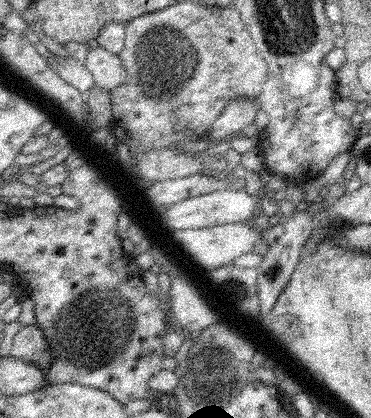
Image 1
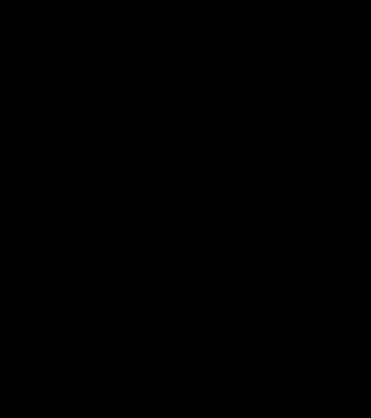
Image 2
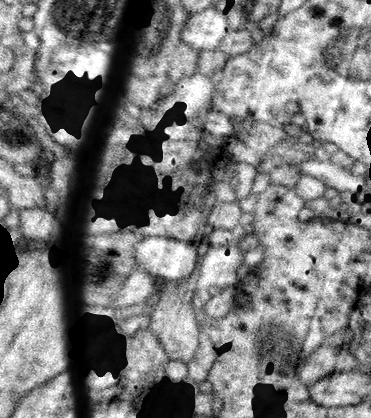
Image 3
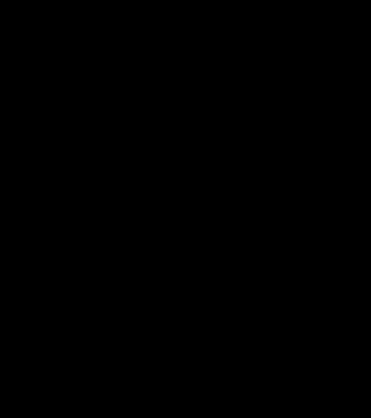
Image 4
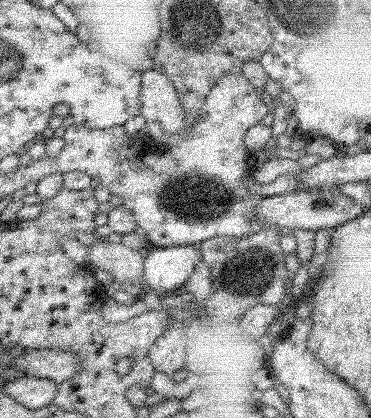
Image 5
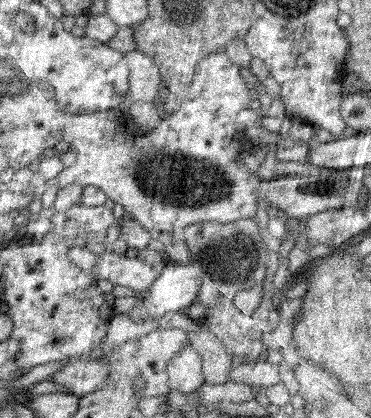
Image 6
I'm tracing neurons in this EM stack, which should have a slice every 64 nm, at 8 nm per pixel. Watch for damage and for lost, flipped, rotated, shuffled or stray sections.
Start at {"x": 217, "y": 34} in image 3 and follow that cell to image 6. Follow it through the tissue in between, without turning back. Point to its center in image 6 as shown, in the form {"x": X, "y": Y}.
{"x": 128, "y": 5}

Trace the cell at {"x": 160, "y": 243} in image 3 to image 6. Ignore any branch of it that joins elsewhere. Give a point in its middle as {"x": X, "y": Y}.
{"x": 180, "y": 285}

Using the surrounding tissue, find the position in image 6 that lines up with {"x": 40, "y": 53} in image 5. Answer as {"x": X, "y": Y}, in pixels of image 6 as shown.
{"x": 25, "y": 38}

